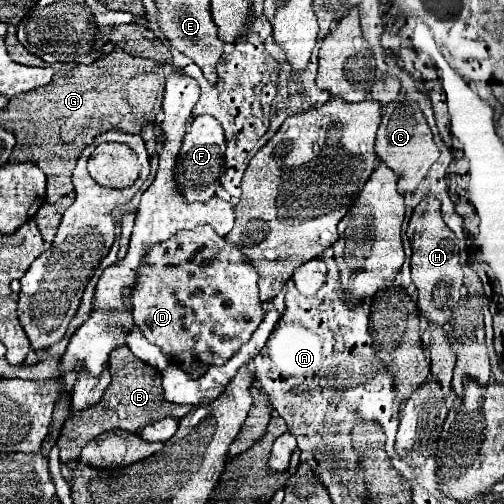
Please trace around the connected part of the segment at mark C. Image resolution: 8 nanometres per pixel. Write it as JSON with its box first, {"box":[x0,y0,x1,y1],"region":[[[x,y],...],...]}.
{"box":[376,100,440,194],"region":[[[400,100],[390,102],[382,108],[382,124],[376,134],[376,156],[382,164],[386,164],[392,172],[398,174],[398,188],[402,194],[412,194],[416,186],[424,180],[430,166],[440,156],[438,146],[432,140],[432,132],[418,108],[416,102]]]}

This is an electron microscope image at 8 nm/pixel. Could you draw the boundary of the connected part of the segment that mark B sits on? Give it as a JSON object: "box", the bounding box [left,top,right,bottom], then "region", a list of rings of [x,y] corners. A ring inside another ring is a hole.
{"box":[58,348,192,462],"region":[[[130,348],[114,350],[110,354],[108,368],[110,368],[110,374],[112,374],[112,384],[104,392],[102,400],[96,406],[92,406],[88,410],[82,410],[80,414],[76,414],[74,418],[64,422],[62,436],[58,438],[60,462],[78,460],[82,446],[86,442],[94,440],[98,434],[102,434],[106,430],[120,428],[120,430],[128,430],[128,432],[136,432],[138,434],[148,424],[154,424],[154,422],[164,420],[168,416],[174,418],[174,420],[180,420],[192,410],[192,406],[178,406],[178,404],[168,402],[164,398],[164,392],[162,392],[162,376],[160,376],[160,372],[156,368],[152,368],[150,364],[138,360],[130,352]]]}

